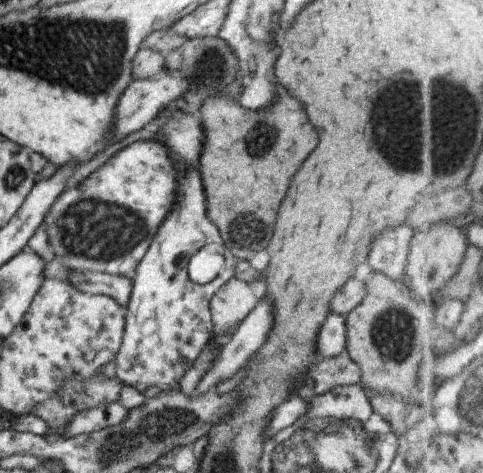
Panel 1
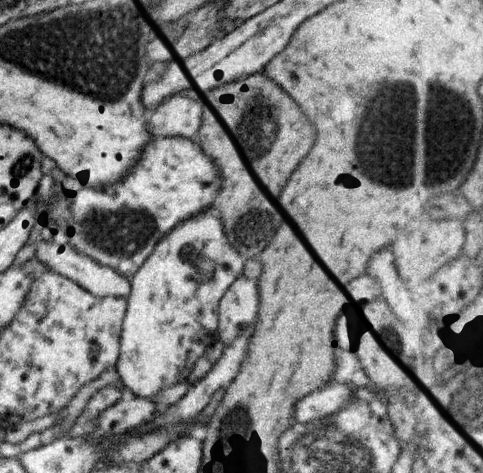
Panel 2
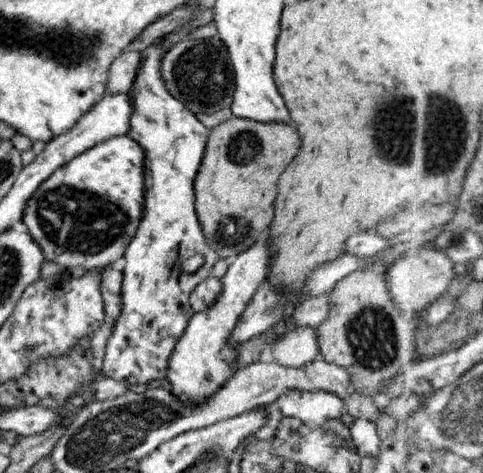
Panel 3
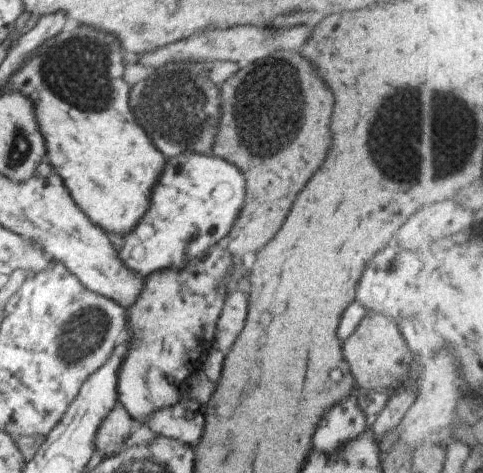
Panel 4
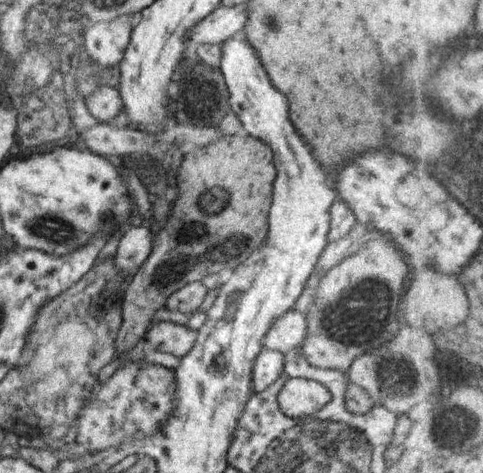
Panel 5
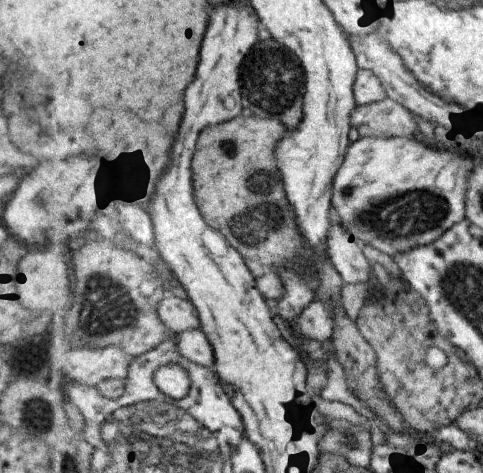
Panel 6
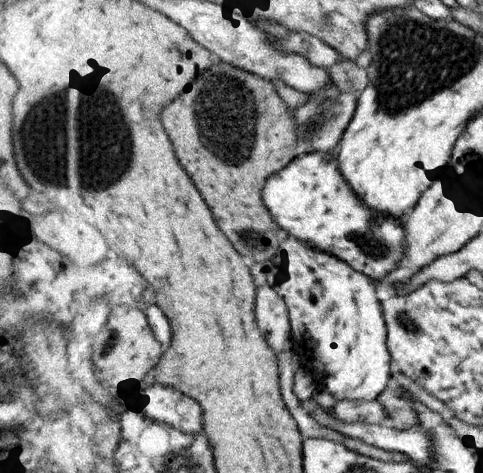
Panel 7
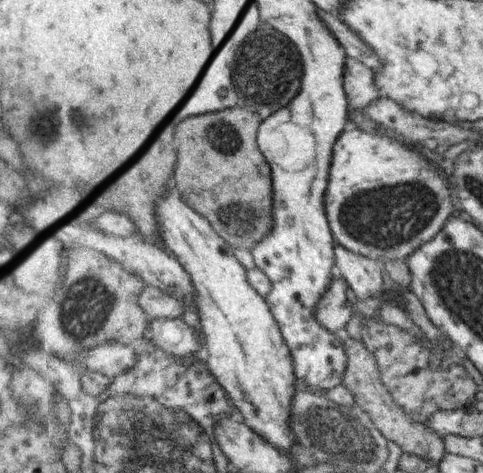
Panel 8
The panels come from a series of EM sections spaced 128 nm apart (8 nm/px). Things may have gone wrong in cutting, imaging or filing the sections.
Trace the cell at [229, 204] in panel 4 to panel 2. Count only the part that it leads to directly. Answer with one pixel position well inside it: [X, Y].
[173, 181]

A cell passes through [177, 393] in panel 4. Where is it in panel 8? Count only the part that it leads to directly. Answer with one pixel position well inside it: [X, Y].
[297, 256]

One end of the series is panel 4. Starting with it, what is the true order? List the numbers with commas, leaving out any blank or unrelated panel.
4, 7, 2, 1, 3, 8, 6, 5

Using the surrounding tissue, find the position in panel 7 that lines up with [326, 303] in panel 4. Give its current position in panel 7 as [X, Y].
[176, 303]

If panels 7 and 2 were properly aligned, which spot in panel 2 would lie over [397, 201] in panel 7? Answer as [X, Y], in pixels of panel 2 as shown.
[101, 193]

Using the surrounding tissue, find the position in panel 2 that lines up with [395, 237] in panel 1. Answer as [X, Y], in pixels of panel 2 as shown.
[387, 243]

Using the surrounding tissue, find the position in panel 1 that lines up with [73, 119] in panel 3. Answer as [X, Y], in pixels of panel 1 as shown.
[81, 126]

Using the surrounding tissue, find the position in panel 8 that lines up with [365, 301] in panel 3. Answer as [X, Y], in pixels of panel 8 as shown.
[88, 281]

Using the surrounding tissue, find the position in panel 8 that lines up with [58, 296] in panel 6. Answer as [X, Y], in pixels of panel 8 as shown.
[45, 284]

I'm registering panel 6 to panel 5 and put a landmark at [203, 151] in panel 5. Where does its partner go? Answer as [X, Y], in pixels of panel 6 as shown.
[267, 132]

